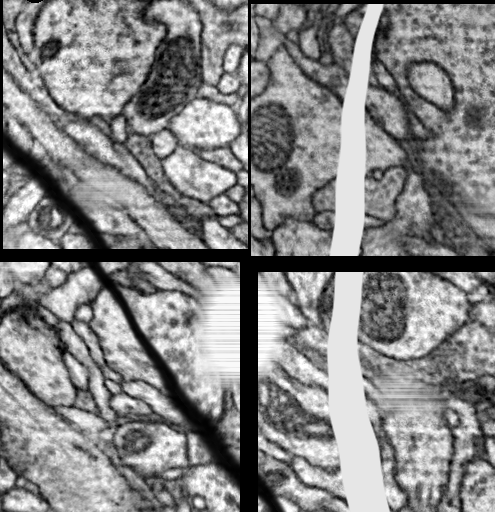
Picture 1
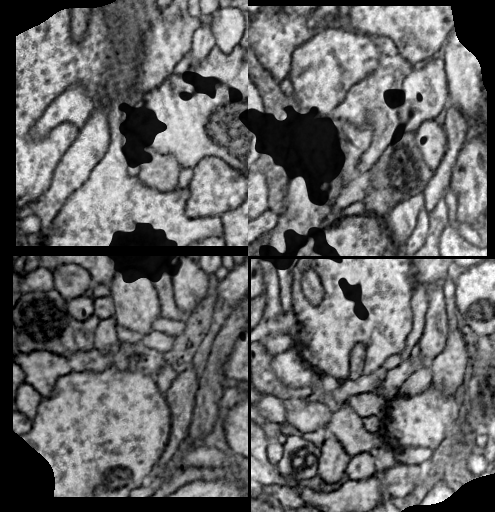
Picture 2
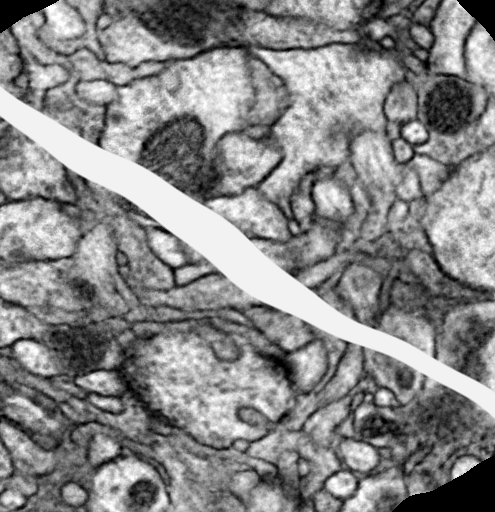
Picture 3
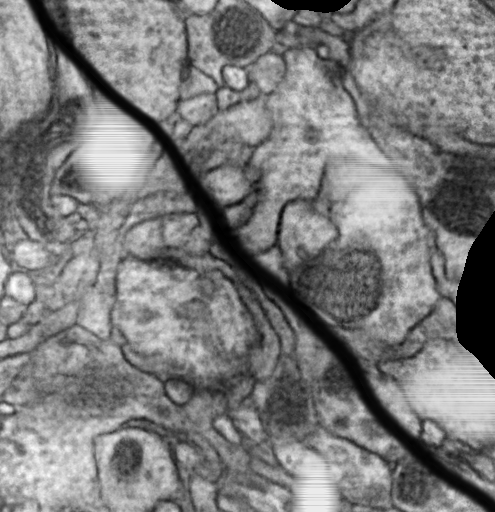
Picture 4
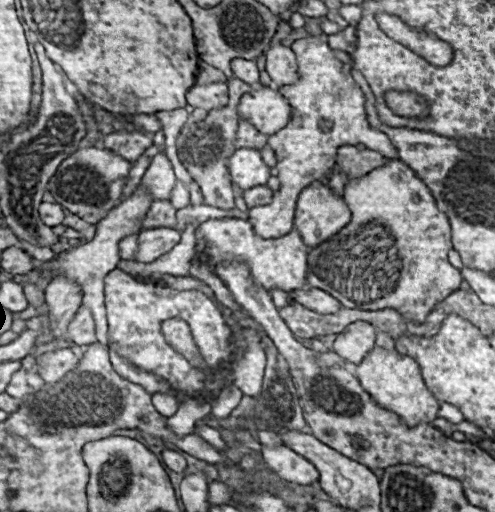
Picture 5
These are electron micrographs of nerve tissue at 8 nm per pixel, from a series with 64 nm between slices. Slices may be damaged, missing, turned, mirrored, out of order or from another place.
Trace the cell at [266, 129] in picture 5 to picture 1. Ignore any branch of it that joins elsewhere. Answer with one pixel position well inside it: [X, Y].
[206, 124]

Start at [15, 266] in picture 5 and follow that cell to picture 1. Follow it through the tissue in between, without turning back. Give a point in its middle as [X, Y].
[29, 269]

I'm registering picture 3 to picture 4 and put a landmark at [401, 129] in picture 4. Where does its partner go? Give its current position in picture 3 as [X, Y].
[280, 21]

